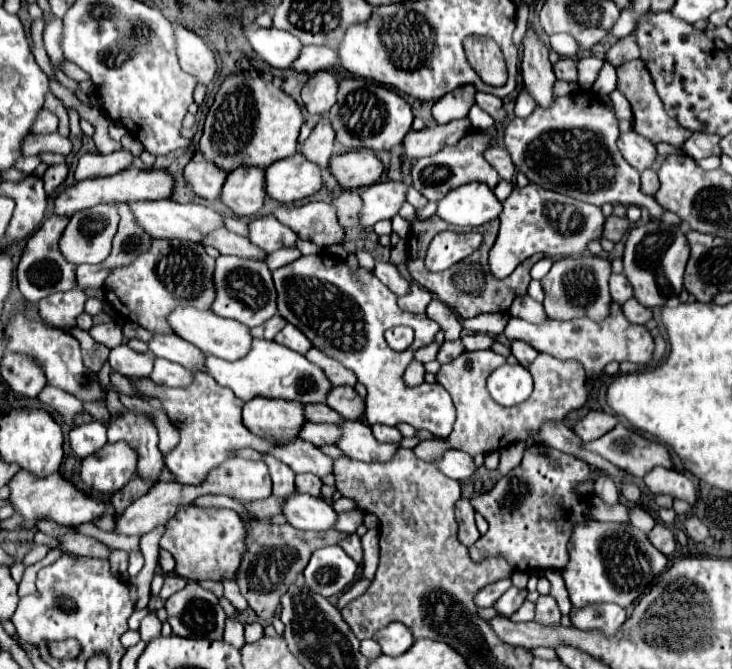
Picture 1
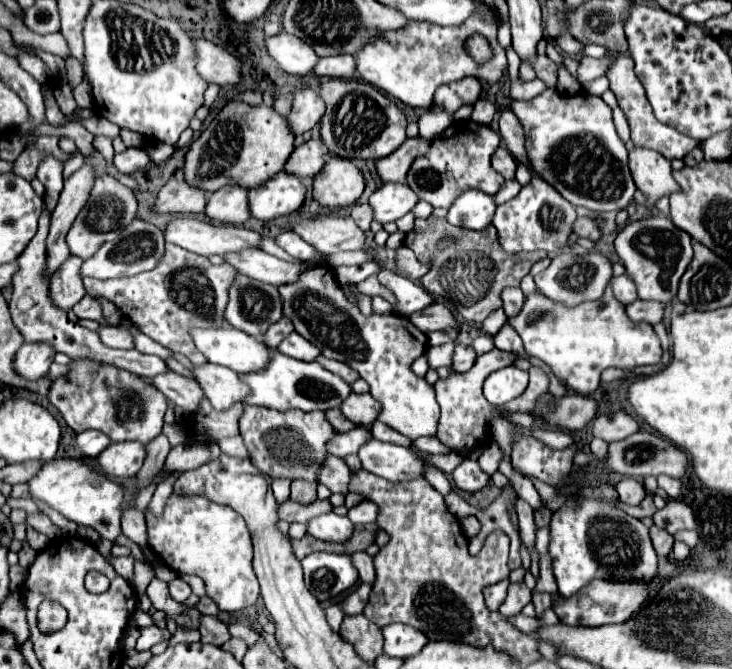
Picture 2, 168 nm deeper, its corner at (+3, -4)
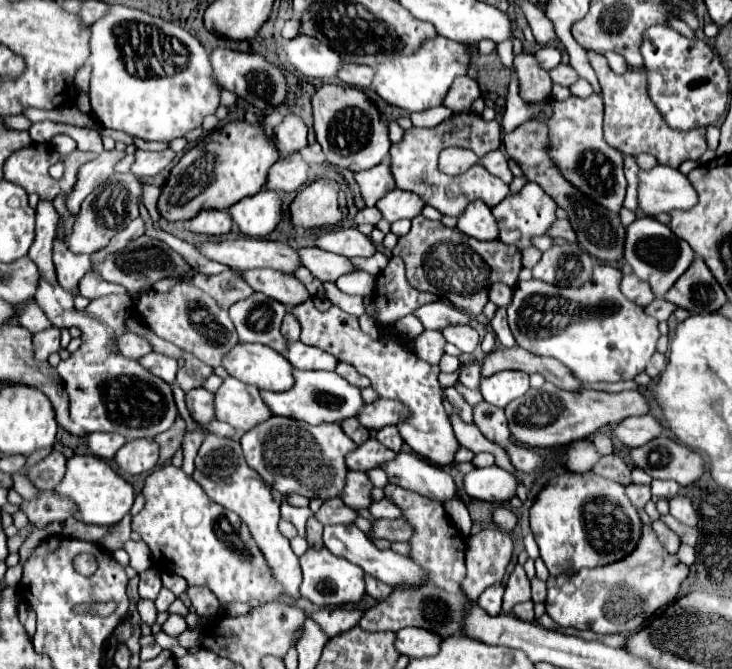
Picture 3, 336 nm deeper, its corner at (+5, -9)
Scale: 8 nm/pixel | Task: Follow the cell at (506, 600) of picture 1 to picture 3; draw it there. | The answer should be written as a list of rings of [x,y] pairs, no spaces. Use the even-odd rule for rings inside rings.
[[[516,565],[514,571],[510,573],[510,579],[506,583],[506,591],[504,591],[504,605],[502,605],[502,613],[510,615],[514,605],[530,601],[530,581],[524,573],[522,565]]]

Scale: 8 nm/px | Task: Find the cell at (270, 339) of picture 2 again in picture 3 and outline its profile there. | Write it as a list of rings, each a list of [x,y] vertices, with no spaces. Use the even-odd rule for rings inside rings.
[[[286,313],[284,321],[282,321],[282,333],[286,337],[286,341],[296,341],[300,337],[300,325],[296,321],[296,317],[292,317],[292,313]]]

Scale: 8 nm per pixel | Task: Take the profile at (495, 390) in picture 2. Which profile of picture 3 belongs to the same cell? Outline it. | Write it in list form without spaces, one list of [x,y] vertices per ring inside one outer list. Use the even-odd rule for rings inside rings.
[[[500,371],[480,383],[484,401],[496,407],[506,407],[510,401],[522,397],[528,391],[528,373],[522,371]]]

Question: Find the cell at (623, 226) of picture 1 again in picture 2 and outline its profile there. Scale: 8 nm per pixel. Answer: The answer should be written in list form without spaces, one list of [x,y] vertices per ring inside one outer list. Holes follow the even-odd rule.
[[[578,216],[576,222],[572,224],[572,232],[576,236],[584,236],[584,238],[590,238],[592,242],[596,242],[600,238],[600,228],[590,220],[590,218],[582,218]]]

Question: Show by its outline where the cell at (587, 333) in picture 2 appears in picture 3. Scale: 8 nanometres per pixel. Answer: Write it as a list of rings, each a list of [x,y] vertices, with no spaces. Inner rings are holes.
[[[596,265],[592,279],[580,287],[580,289],[560,289],[554,285],[548,285],[538,279],[530,281],[518,281],[514,287],[514,299],[508,305],[508,323],[512,329],[512,335],[516,343],[536,355],[554,357],[562,365],[566,365],[576,379],[582,383],[594,383],[594,381],[628,381],[634,379],[638,373],[642,373],[650,361],[650,357],[656,351],[658,341],[658,323],[656,319],[648,317],[642,307],[634,305],[620,293],[620,269],[612,265]]]

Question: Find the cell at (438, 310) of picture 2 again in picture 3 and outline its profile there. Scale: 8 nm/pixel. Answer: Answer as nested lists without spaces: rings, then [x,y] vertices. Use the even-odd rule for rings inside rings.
[[[448,325],[448,329],[440,331],[444,335],[444,339],[452,345],[456,345],[462,353],[472,353],[476,349],[476,345],[480,343],[476,329],[472,329],[470,325]]]

